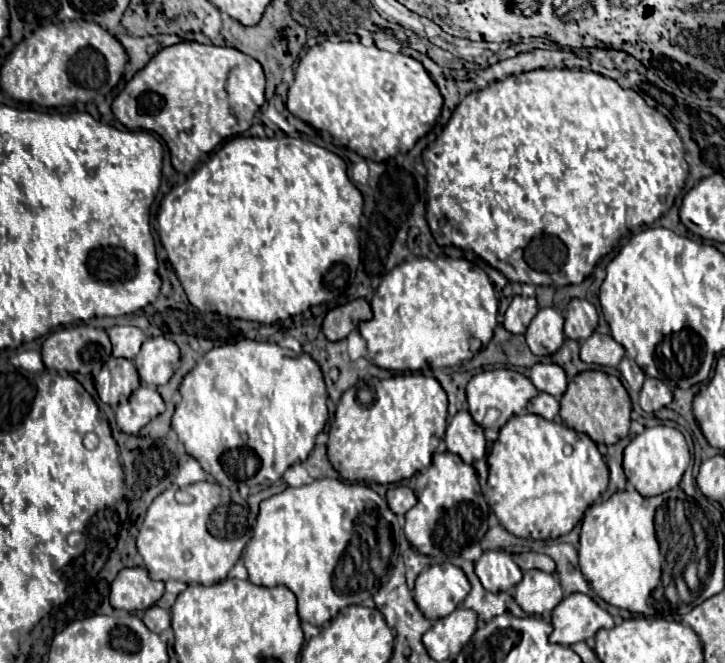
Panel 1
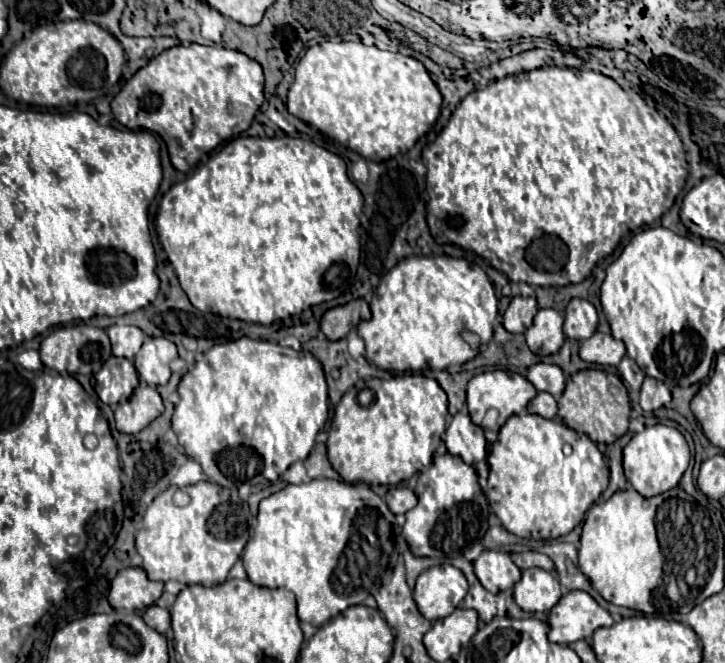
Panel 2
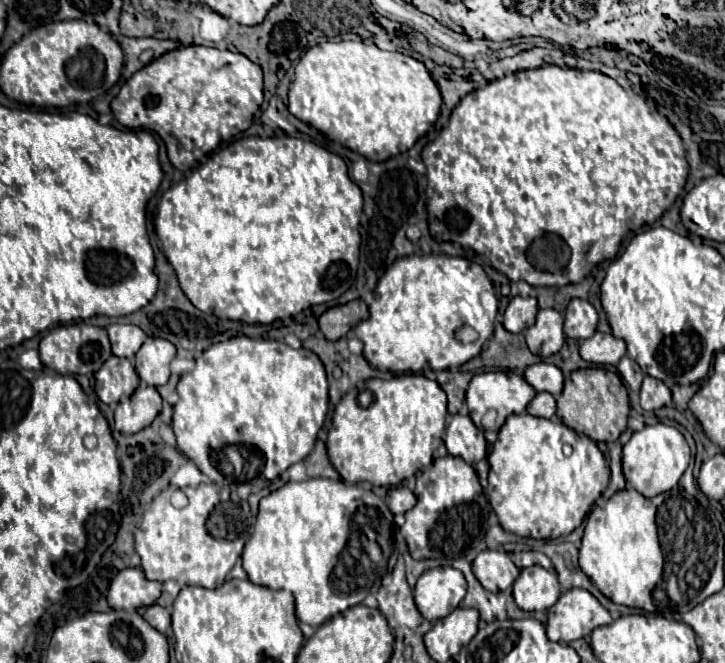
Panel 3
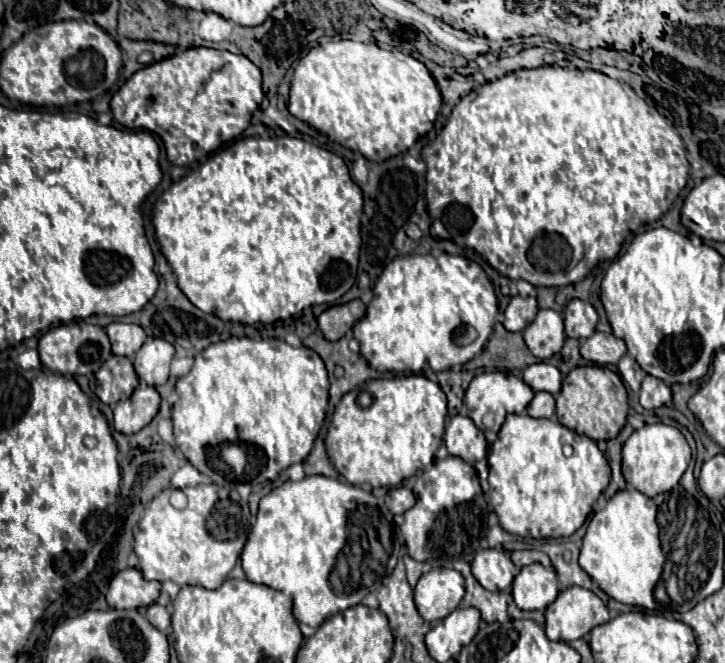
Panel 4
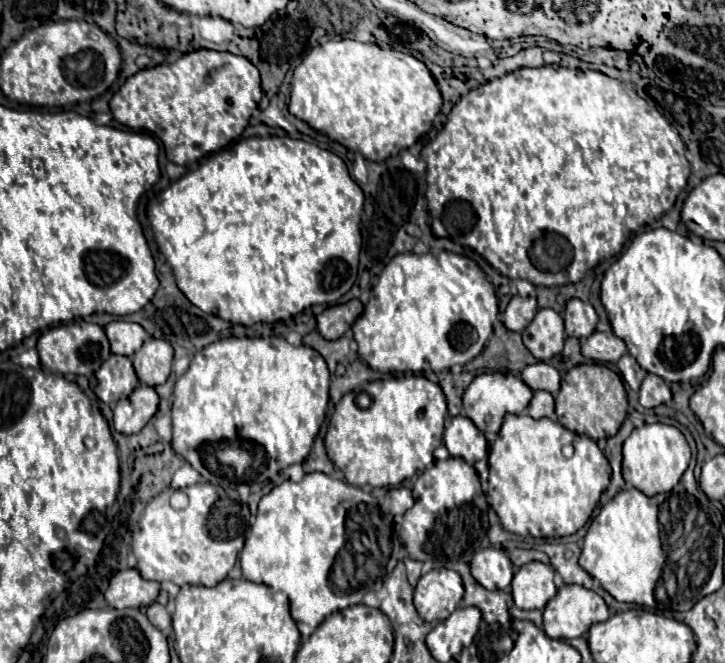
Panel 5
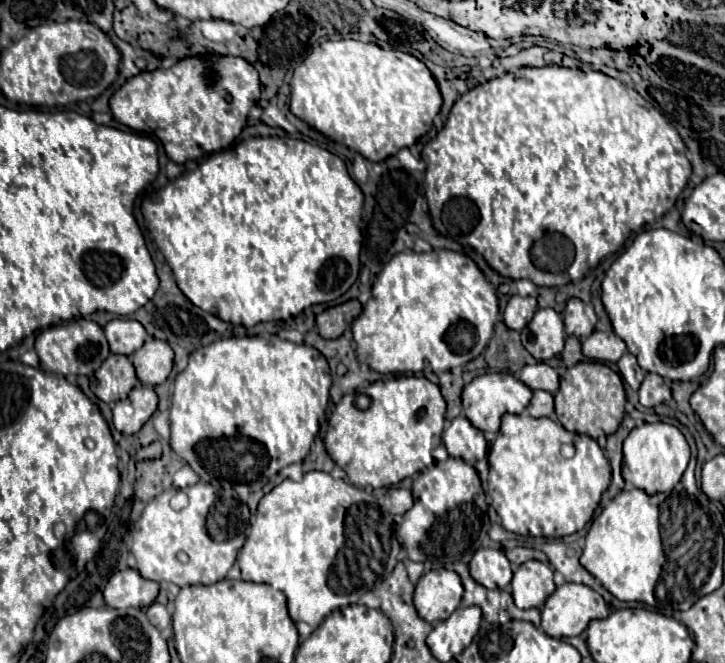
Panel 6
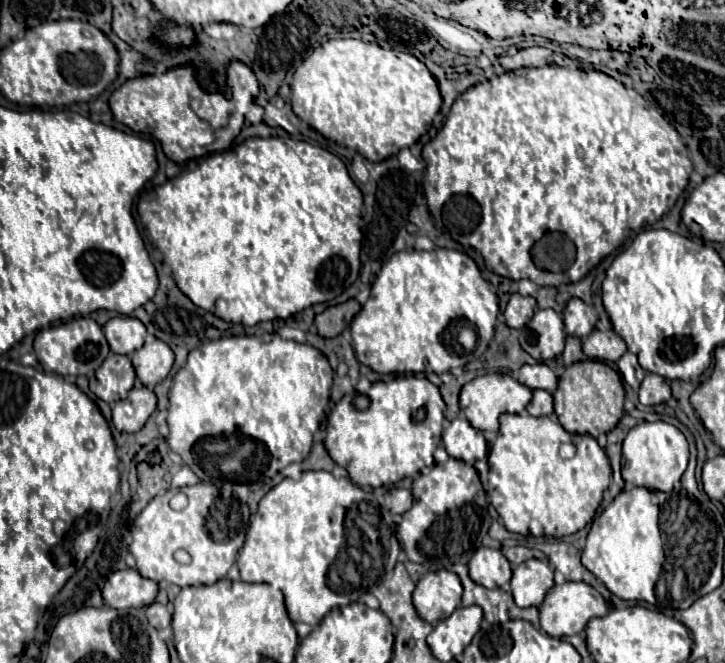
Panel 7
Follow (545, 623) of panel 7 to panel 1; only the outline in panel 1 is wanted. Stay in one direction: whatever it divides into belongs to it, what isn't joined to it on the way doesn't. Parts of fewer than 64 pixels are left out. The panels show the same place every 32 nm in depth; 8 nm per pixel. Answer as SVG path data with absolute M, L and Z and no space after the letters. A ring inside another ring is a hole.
M588 594L566 596L552 610L552 634L550 640L556 644L576 644L594 638L600 628L612 628L612 616L600 608Z

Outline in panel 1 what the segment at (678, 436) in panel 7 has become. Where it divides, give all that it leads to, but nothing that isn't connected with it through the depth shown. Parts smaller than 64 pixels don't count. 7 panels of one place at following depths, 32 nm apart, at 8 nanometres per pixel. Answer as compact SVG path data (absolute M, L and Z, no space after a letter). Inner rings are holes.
M668 426L646 428L642 434L634 436L630 444L624 448L626 478L642 496L658 496L678 486L684 470L688 468L688 462L690 462L690 452L684 436L676 428Z

